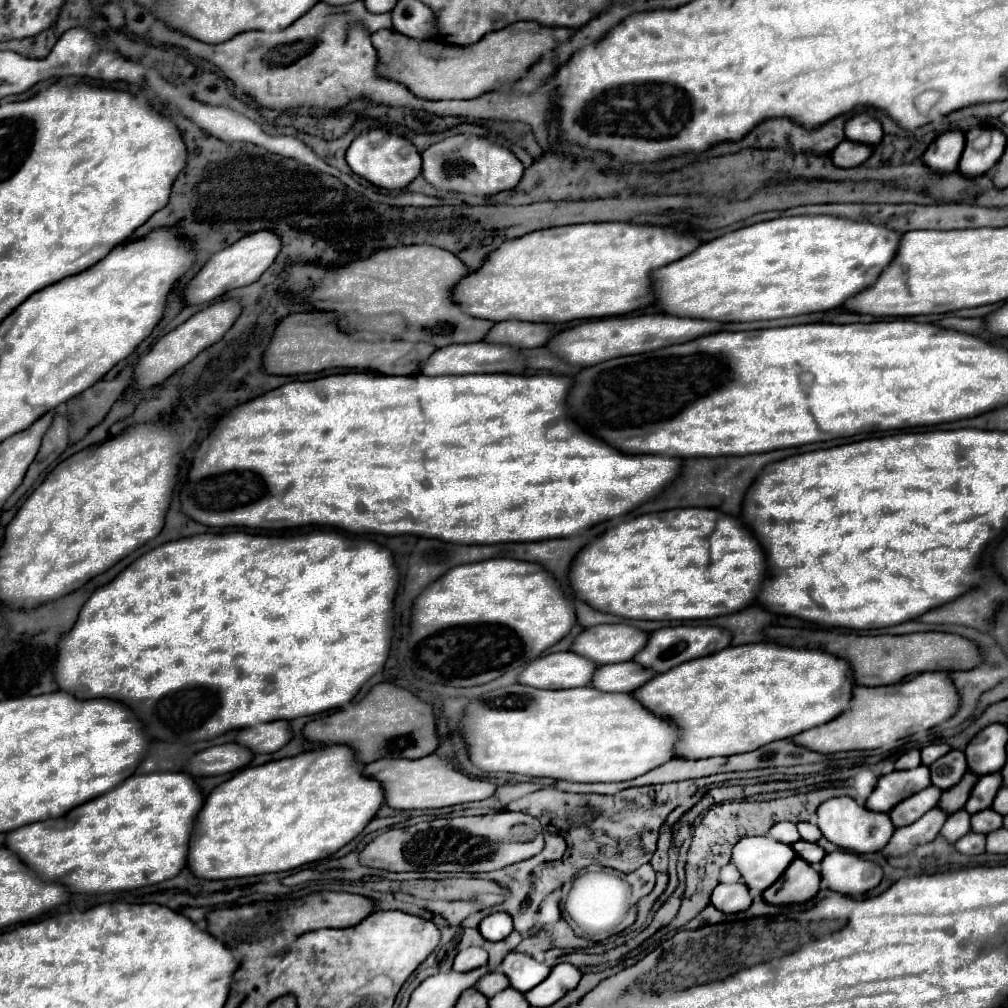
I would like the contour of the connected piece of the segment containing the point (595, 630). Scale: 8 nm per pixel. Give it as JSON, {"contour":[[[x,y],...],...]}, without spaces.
{"contour":[[[600,624],[586,628],[576,636],[570,650],[594,664],[628,662],[644,648],[648,634],[628,624]]]}

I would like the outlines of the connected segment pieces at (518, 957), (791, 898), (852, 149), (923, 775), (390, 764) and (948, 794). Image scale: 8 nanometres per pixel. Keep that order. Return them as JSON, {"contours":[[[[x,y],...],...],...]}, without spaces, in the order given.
{"contours":[[[[510,952],[502,960],[498,970],[508,976],[510,988],[516,988],[522,994],[528,992],[530,988],[538,986],[550,974],[550,968],[546,968],[540,962],[536,962],[532,956],[520,954],[520,952]]],[[[796,858],[784,874],[764,890],[762,898],[774,906],[786,904],[802,904],[818,894],[820,888],[820,874],[804,860]]],[[[844,140],[832,154],[832,164],[836,164],[838,168],[852,168],[852,166],[860,166],[868,160],[868,156],[872,154],[872,146],[866,144],[854,144],[850,140]]],[[[926,766],[900,772],[894,770],[878,780],[878,786],[866,800],[866,806],[868,810],[874,812],[890,812],[896,804],[928,786],[930,786],[930,772]]],[[[436,754],[424,756],[420,760],[404,760],[404,758],[384,758],[376,760],[372,764],[366,764],[362,768],[362,774],[366,778],[374,778],[380,782],[384,790],[384,804],[396,810],[426,810],[426,808],[444,808],[444,806],[454,806],[462,802],[472,802],[472,800],[484,800],[494,794],[496,784],[470,778],[458,770],[454,770],[450,764],[446,764],[442,758]]],[[[966,772],[966,774],[964,774],[964,778],[960,780],[960,784],[956,784],[954,788],[950,788],[950,790],[944,790],[944,792],[942,792],[938,808],[944,808],[944,812],[948,812],[948,814],[958,812],[960,808],[964,808],[964,804],[966,804],[966,800],[968,800],[968,796],[970,796],[970,790],[972,790],[972,786],[976,784],[976,780],[978,780],[978,776],[976,776],[976,774]]]]}

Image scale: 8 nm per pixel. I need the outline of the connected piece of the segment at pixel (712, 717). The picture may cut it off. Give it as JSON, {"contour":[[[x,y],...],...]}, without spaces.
{"contour":[[[760,642],[760,644],[744,644],[744,646],[728,646],[712,656],[704,656],[704,658],[696,658],[688,664],[680,664],[676,668],[672,668],[668,674],[656,674],[648,684],[644,684],[644,688],[636,688],[636,692],[632,692],[632,696],[646,708],[650,710],[652,714],[660,716],[660,718],[668,718],[670,722],[676,724],[676,728],[680,730],[680,736],[678,736],[678,742],[676,742],[676,758],[682,758],[682,760],[702,760],[702,758],[712,758],[712,756],[732,756],[732,754],[742,754],[742,752],[750,752],[750,750],[756,750],[764,744],[770,744],[774,740],[784,740],[784,738],[792,738],[808,728],[816,728],[820,724],[826,724],[828,720],[834,720],[850,702],[852,698],[852,680],[848,678],[850,674],[850,668],[848,668],[848,662],[846,660],[840,660],[840,658],[834,658],[834,656],[828,656],[828,652],[822,652],[822,650],[796,650],[796,648],[784,648],[784,646],[778,646],[778,644],[766,644],[766,642]]]}

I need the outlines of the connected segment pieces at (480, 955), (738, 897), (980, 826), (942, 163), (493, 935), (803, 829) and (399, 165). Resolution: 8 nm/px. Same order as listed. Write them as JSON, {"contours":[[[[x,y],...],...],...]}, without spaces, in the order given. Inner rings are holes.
{"contours":[[[[466,948],[460,950],[458,956],[454,958],[454,972],[470,972],[474,968],[480,968],[488,962],[488,952],[484,948]]],[[[742,882],[736,884],[718,884],[710,900],[724,914],[738,914],[750,908],[752,896]]],[[[990,808],[972,816],[972,832],[988,834],[988,832],[994,832],[998,828],[1002,828],[1002,816]]],[[[946,132],[940,138],[936,138],[936,142],[930,144],[930,150],[924,152],[922,160],[936,174],[954,172],[958,168],[962,150],[964,150],[964,136],[960,132]]],[[[496,912],[480,922],[480,934],[490,942],[500,942],[512,932],[512,918],[506,912]]],[[[798,822],[798,824],[796,824],[796,828],[798,828],[798,832],[800,832],[802,840],[818,842],[818,840],[822,838],[822,834],[820,834],[818,826],[814,826],[814,824],[810,824],[810,822]]],[[[370,130],[360,134],[346,152],[346,162],[350,164],[352,172],[360,178],[368,180],[370,184],[384,188],[384,190],[402,190],[406,188],[422,170],[422,158],[418,150],[406,138],[384,132],[384,130]]]]}

